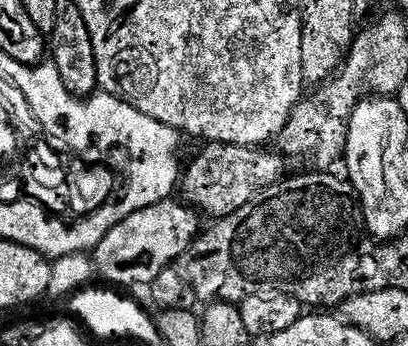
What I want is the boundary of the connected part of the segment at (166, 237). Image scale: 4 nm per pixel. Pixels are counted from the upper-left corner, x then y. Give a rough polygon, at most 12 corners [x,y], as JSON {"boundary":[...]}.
{"boundary":[[169,198],[110,229],[97,275],[146,288],[201,233],[193,207]]}

